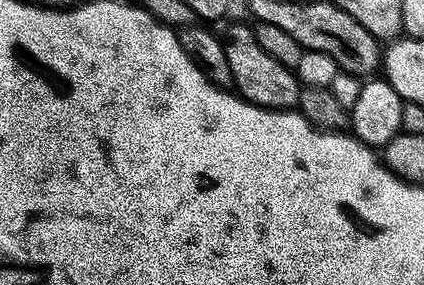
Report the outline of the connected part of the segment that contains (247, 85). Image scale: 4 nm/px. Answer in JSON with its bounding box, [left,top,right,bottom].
[223,24,302,110]

